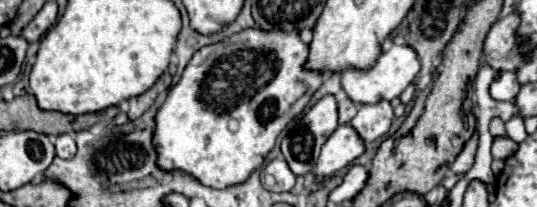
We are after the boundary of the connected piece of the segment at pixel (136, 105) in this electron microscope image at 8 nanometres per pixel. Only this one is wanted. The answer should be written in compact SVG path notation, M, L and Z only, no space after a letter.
M164 74L148 92L144 92L144 94L140 94L140 96L136 96L136 98L130 98L130 100L128 100L128 102L130 102L128 118L130 118L130 120L140 118L140 116L154 104L156 96L158 96L162 90L166 90L168 86L170 86L170 74Z

